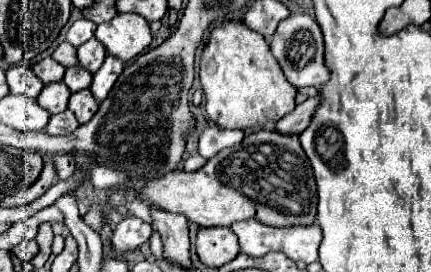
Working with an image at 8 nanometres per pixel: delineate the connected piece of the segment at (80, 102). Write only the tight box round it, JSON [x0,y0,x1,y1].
[69,90,99,124]

